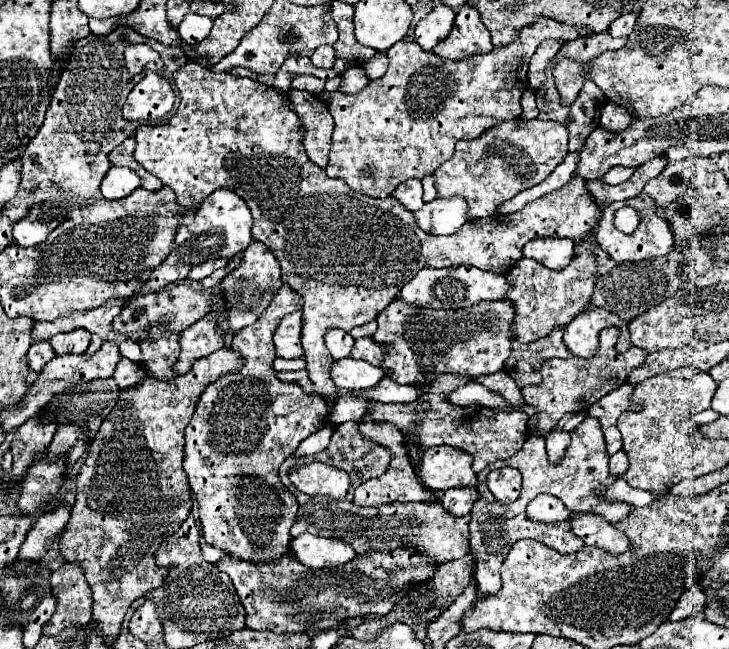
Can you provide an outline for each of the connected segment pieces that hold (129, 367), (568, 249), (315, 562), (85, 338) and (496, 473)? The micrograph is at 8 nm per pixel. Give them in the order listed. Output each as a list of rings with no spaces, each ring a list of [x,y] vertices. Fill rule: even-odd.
[[[123,358],[119,362],[113,378],[119,388],[133,388],[133,386],[137,386],[137,382],[141,384],[141,378],[145,378],[145,372],[139,366],[135,366],[133,362],[129,362],[127,358]]]
[[[533,238],[525,244],[523,256],[537,260],[551,270],[561,270],[571,262],[573,250],[575,242],[569,238]]]
[[[301,534],[299,538],[293,538],[291,548],[295,558],[311,568],[331,568],[355,558],[353,546],[337,538],[321,538],[313,534]]]
[[[77,328],[73,332],[53,336],[49,342],[51,342],[51,348],[55,350],[55,354],[63,356],[63,354],[83,354],[89,346],[89,338],[91,338],[91,334],[87,330]]]
[[[512,467],[493,470],[487,476],[487,484],[499,502],[509,504],[509,502],[517,500],[519,492],[521,492],[521,472]]]

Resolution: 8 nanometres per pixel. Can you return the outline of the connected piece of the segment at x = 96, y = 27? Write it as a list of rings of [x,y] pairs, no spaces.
[[[126,15],[107,18],[107,20],[89,20],[89,28],[93,34],[107,34],[109,28],[113,28],[113,24],[119,20],[125,20]]]

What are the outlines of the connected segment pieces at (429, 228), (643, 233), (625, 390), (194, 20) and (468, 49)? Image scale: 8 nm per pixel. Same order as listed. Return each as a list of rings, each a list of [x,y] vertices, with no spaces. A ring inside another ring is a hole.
[[[463,198],[433,200],[413,212],[413,218],[423,232],[453,234],[467,222],[467,204]]]
[[[645,192],[637,198],[631,198],[631,200],[625,200],[625,202],[613,202],[607,208],[603,208],[601,222],[595,228],[595,236],[597,236],[599,246],[617,262],[641,262],[641,260],[649,260],[649,258],[657,258],[657,256],[667,256],[675,246],[669,224],[653,212],[653,202]],[[623,206],[633,206],[639,212],[641,224],[633,234],[623,234],[613,226],[613,214]]]
[[[625,382],[621,388],[609,392],[601,400],[597,400],[597,404],[587,408],[587,414],[601,422],[601,430],[603,430],[603,436],[605,436],[609,456],[613,456],[615,452],[621,450],[621,434],[617,430],[619,414],[629,412],[629,410],[639,406],[639,404],[633,404],[633,400],[631,400],[633,388],[635,388],[633,384]]]
[[[189,12],[181,26],[179,26],[179,36],[187,42],[189,48],[195,48],[199,40],[205,40],[209,36],[209,30],[213,28],[213,20],[207,16],[197,16],[193,12]]]
[[[465,4],[457,12],[451,34],[441,44],[437,44],[433,48],[433,52],[441,58],[463,60],[467,56],[491,52],[491,48],[493,48],[491,36],[489,36],[489,30],[485,28],[485,24],[481,22],[479,12]]]

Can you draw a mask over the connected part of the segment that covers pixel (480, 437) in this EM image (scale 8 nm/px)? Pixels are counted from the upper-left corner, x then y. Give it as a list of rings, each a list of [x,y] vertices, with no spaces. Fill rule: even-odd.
[[[443,374],[433,384],[419,386],[427,392],[423,398],[419,398],[411,404],[383,404],[383,402],[377,402],[363,416],[363,420],[391,422],[401,432],[409,434],[409,438],[419,438],[421,448],[431,448],[431,446],[441,446],[441,444],[457,446],[457,448],[461,448],[461,450],[465,450],[473,456],[473,470],[481,472],[491,462],[511,458],[517,452],[517,448],[523,446],[523,442],[529,436],[529,432],[527,432],[529,416],[525,412],[519,412],[519,410],[501,412],[501,410],[493,410],[493,408],[485,408],[485,406],[459,408],[459,406],[449,404],[445,400],[445,396],[449,392],[453,392],[455,388],[467,384],[467,382],[469,382],[467,378],[453,376],[453,374]]]

